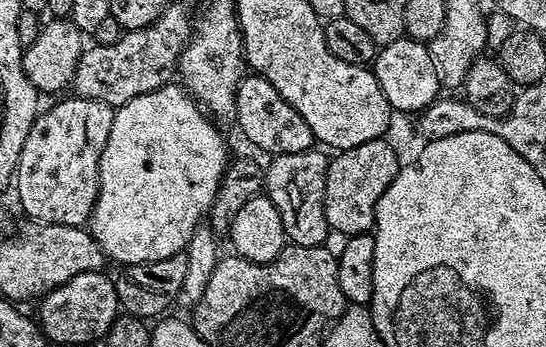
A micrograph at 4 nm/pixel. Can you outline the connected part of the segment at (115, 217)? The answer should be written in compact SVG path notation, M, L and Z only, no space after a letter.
M179 85L158 87L157 90L145 93L141 97L133 97L133 101L124 103L116 110L113 117L113 129L109 129L109 141L105 141L105 149L101 153L99 192L89 220L91 235L97 241L97 245L101 245L103 254L108 260L116 259L119 265L126 265L128 263L144 263L145 261L161 261L165 257L173 257L186 252L187 242L190 241L195 230L201 226L205 216L211 210L213 201L217 197L217 189L223 180L223 172L226 171L229 162L227 143L223 140L222 133L214 125L216 126L205 114L203 108Z

